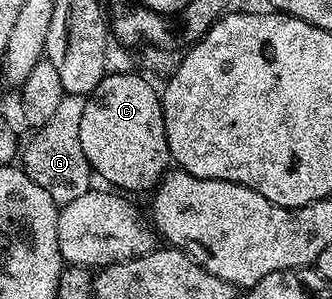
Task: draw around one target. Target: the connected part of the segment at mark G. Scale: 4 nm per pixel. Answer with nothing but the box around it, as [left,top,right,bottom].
[20,96,92,206]

